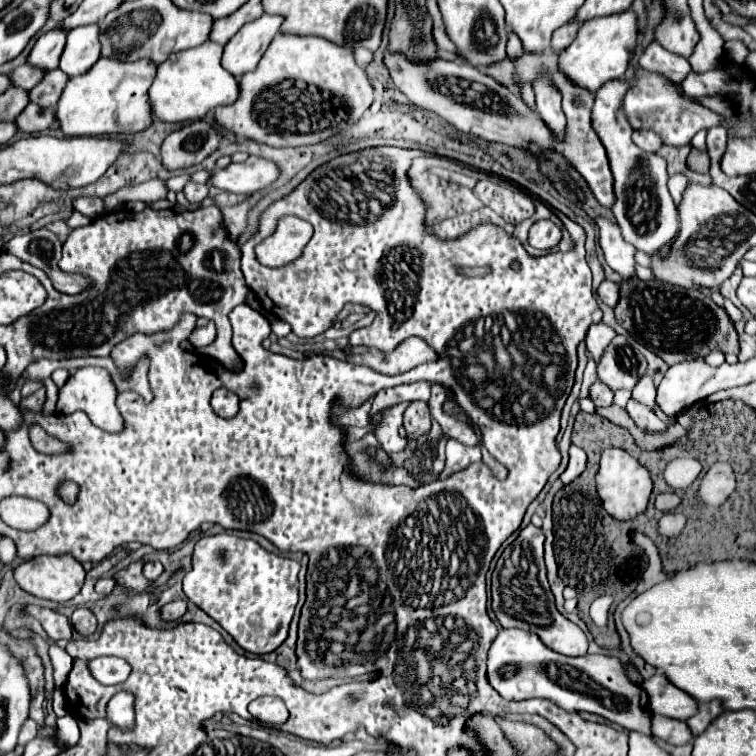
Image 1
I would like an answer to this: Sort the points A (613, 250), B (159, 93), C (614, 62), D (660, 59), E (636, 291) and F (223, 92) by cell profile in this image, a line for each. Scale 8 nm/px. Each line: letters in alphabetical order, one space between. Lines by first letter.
A
B F
C
D
E

